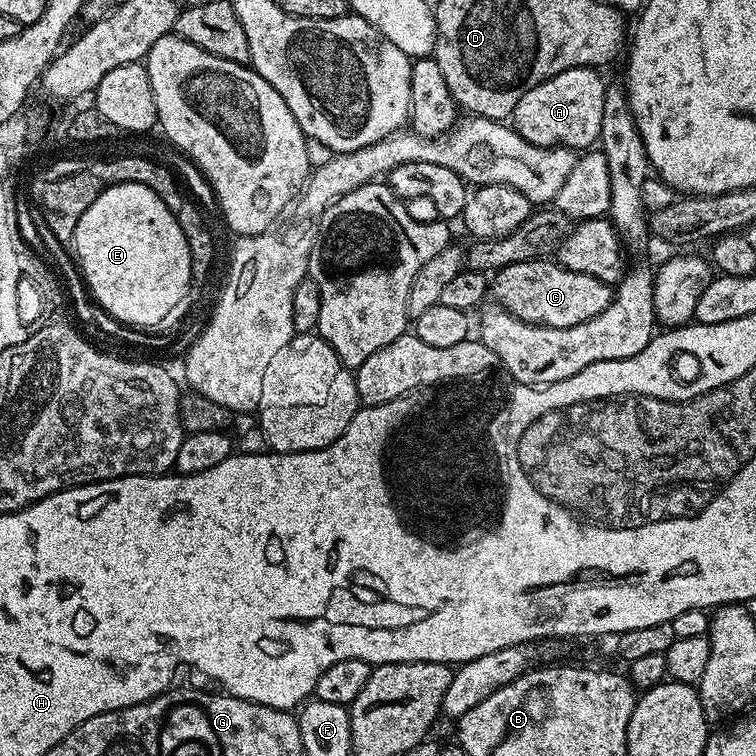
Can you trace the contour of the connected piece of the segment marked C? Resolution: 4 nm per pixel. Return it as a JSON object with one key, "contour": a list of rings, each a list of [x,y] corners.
{"contour":[[[552,258],[514,262],[496,269],[490,280],[490,296],[496,299],[493,301],[499,307],[505,308],[522,322],[547,328],[569,328],[590,322],[590,318],[598,318],[598,314],[610,306],[613,295],[613,285],[590,278],[590,274],[566,270]]]}

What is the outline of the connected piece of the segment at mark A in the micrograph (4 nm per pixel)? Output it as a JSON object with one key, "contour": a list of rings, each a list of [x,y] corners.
{"contour":[[[575,68],[562,70],[562,74],[554,74],[546,82],[534,86],[534,90],[526,90],[522,98],[518,98],[518,106],[514,106],[510,117],[511,127],[526,142],[534,142],[534,146],[547,148],[571,148],[588,150],[599,141],[602,130],[602,102],[606,80],[594,68]]]}

